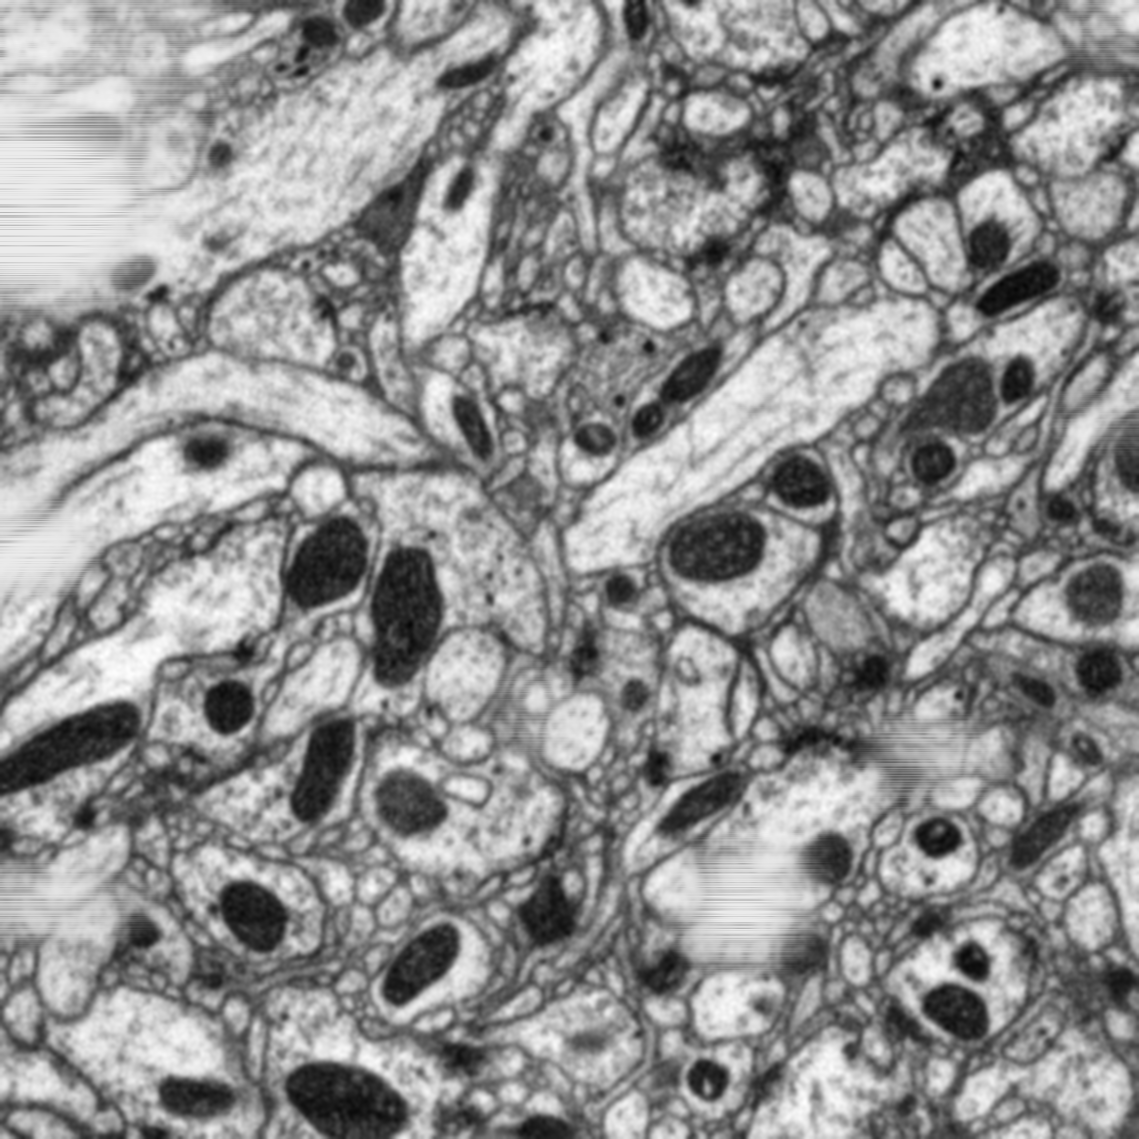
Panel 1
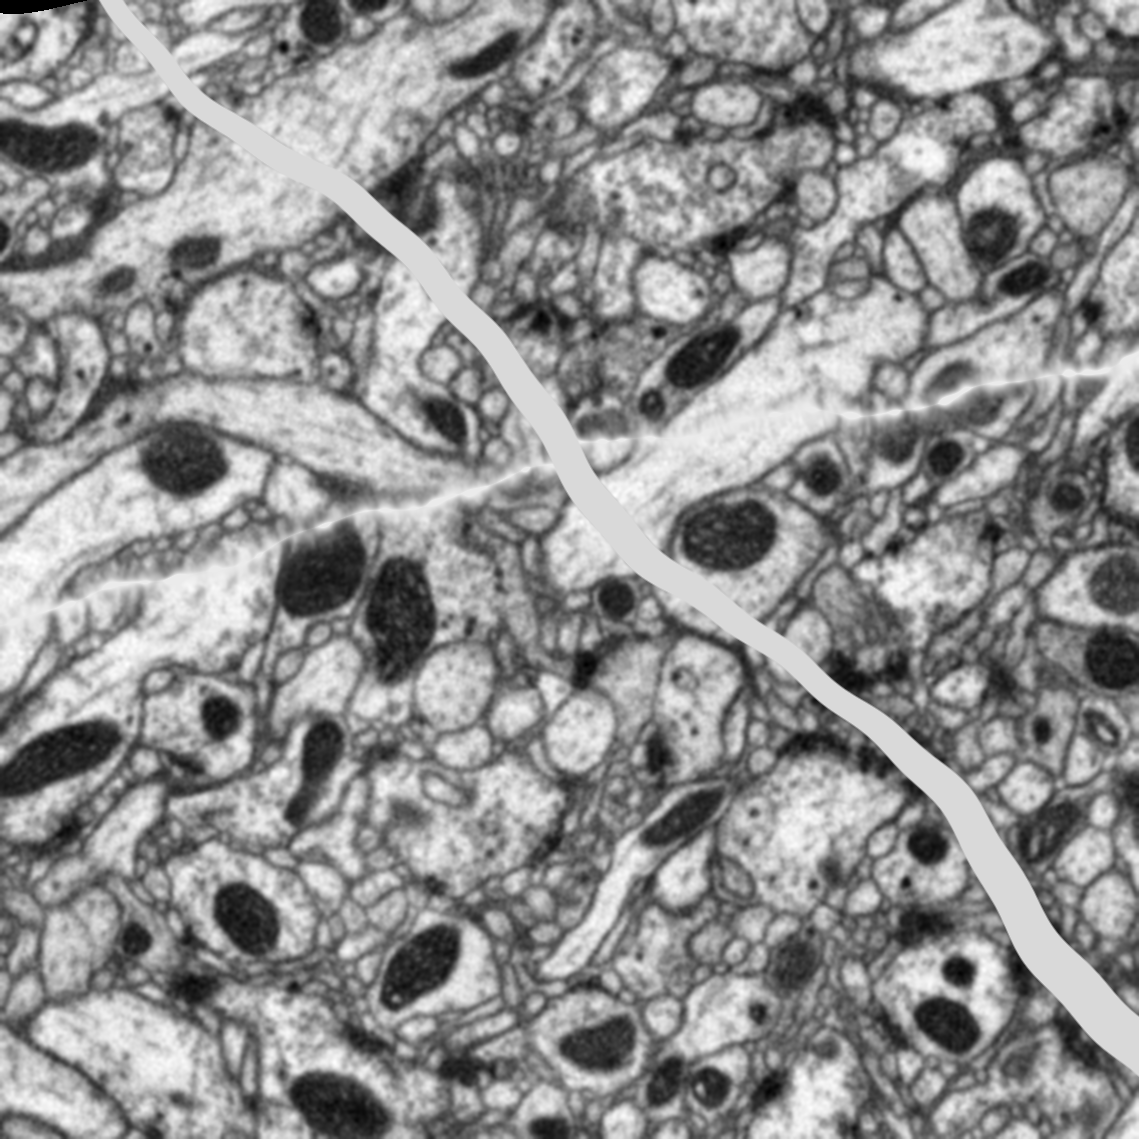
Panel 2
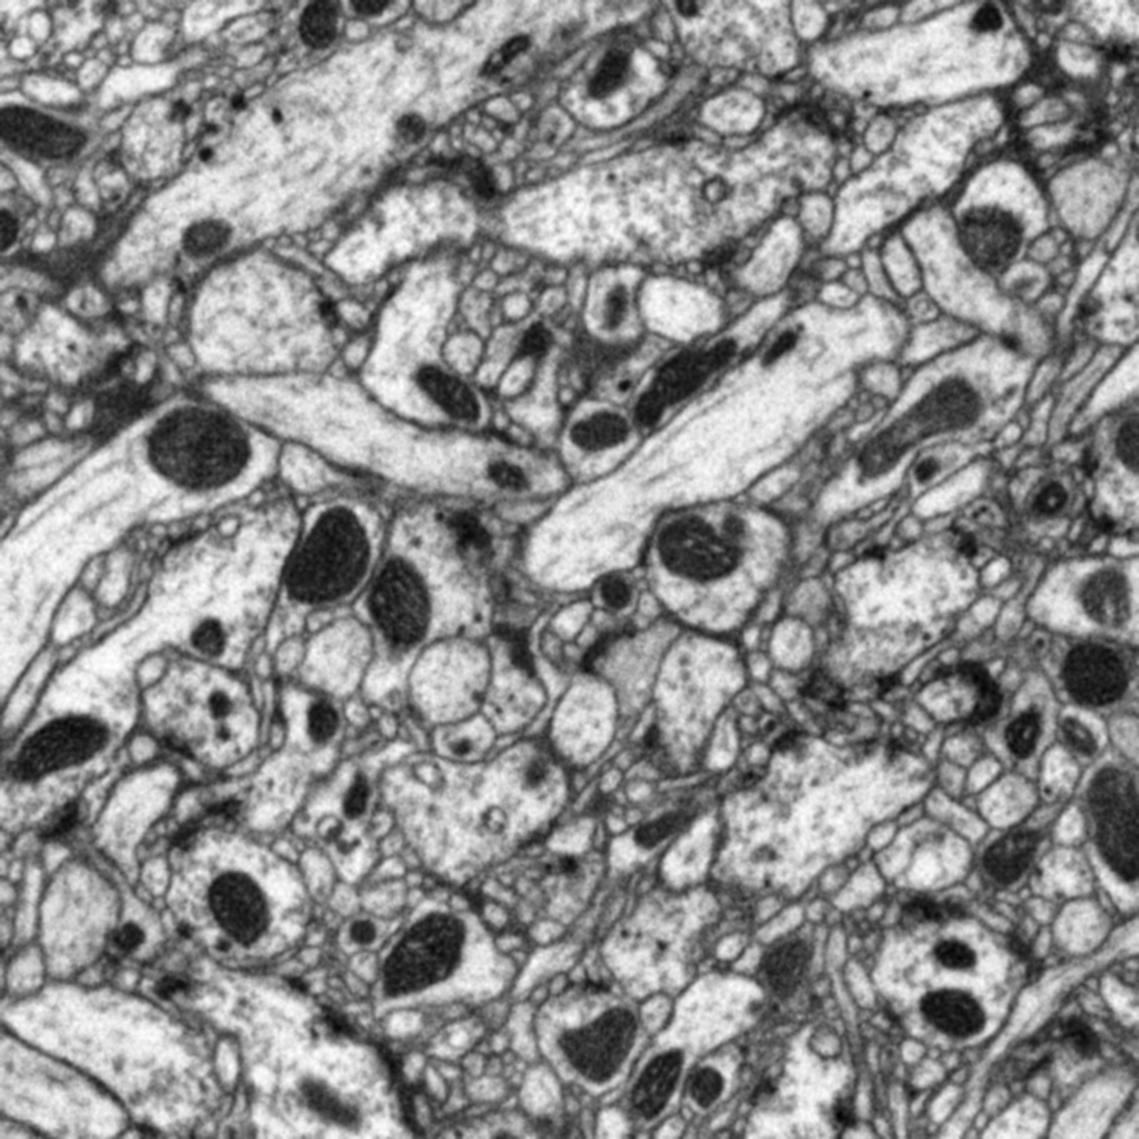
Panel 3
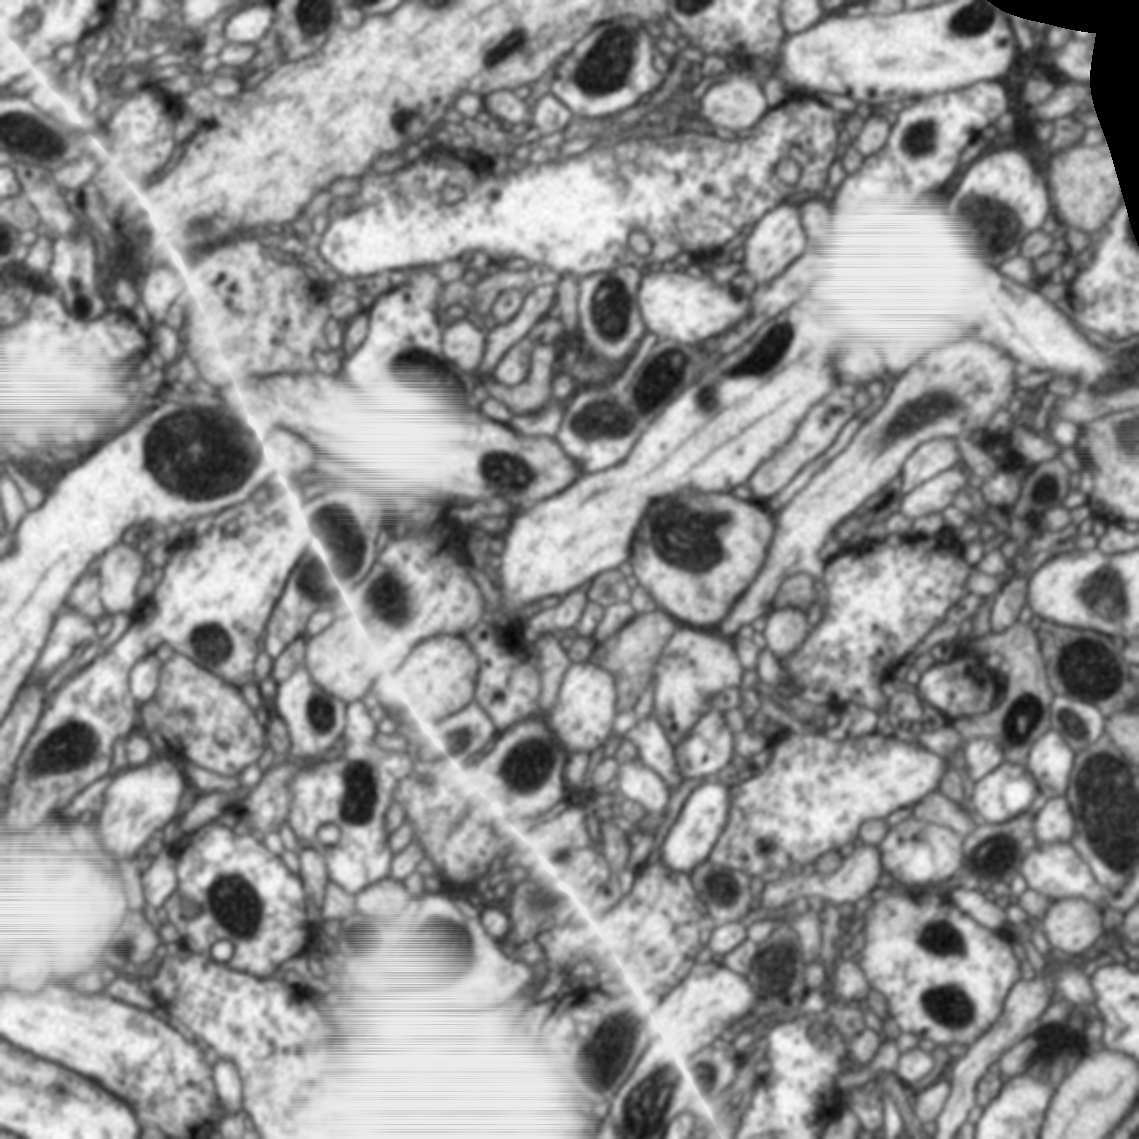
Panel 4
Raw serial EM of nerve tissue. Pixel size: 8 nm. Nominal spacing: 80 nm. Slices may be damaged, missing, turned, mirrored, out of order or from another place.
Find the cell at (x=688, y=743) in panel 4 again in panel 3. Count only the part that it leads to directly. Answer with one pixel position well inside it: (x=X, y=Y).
(x=723, y=750)

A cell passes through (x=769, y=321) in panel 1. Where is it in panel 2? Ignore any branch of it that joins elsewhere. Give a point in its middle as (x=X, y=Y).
(x=927, y=147)

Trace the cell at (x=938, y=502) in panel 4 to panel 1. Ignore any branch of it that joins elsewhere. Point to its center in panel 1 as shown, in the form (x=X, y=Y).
(x=985, y=478)

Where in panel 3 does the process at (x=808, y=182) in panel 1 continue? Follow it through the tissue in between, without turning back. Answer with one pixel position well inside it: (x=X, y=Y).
(x=816, y=210)

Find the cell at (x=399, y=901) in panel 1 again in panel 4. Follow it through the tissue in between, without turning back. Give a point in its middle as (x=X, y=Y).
(x=385, y=900)

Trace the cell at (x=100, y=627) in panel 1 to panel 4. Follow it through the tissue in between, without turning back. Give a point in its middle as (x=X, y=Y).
(x=121, y=569)

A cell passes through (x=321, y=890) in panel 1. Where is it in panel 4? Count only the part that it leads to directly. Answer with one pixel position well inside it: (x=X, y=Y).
(x=313, y=875)

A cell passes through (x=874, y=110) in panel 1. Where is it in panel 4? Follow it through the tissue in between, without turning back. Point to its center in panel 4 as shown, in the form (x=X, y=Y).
(x=876, y=130)

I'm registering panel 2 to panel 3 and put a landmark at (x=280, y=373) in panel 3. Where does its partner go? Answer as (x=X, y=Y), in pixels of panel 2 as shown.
(x=263, y=384)

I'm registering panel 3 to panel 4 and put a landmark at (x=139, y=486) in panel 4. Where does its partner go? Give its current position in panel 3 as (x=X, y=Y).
(x=135, y=479)

